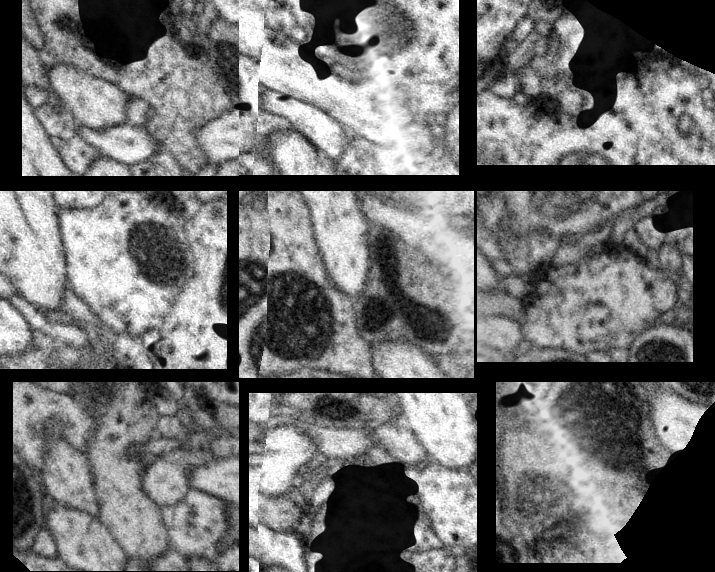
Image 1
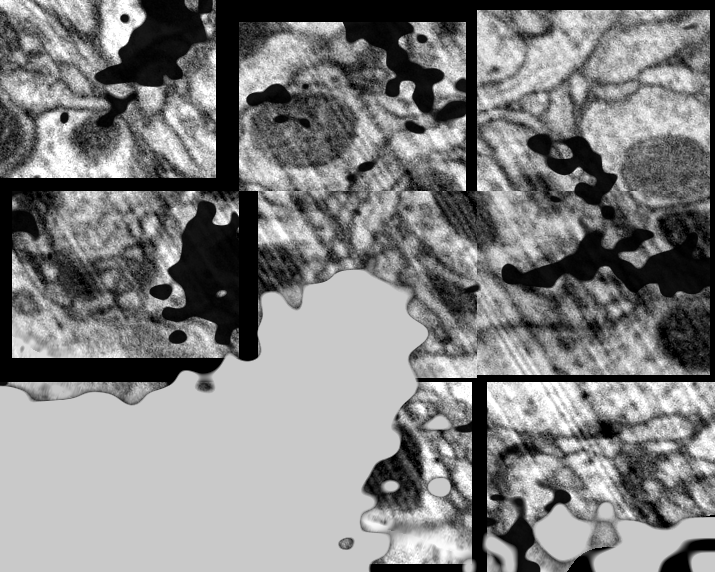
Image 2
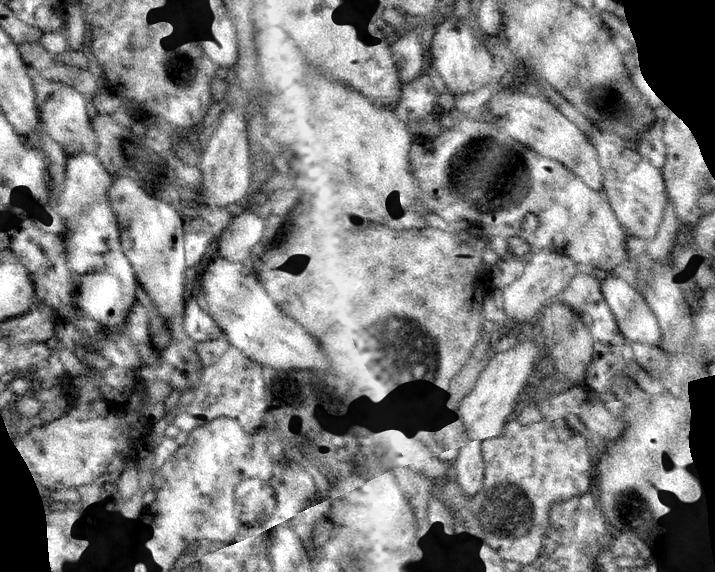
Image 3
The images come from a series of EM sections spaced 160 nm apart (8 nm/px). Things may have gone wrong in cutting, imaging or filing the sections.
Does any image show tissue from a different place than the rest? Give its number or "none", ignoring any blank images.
2

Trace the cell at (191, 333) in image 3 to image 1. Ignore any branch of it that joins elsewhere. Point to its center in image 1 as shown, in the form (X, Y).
(325, 133)

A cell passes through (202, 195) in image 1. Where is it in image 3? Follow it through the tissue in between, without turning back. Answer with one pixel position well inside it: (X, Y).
(243, 232)

